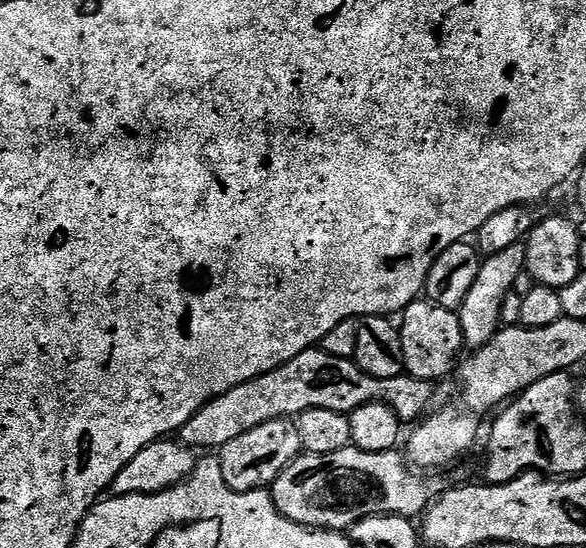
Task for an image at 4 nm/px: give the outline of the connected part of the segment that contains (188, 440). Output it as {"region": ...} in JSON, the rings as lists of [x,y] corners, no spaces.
{"region":[[[320,347],[305,349],[296,355],[296,359],[285,361],[273,373],[260,375],[209,401],[182,425],[180,440],[195,451],[218,451],[232,443],[232,439],[240,439],[240,435],[252,431],[252,427],[260,427],[269,421],[294,419],[309,409],[327,409],[349,415],[373,401],[382,401],[403,423],[418,423],[431,408],[434,389],[435,382],[421,381],[409,375],[376,379],[349,357],[328,355]]]}

